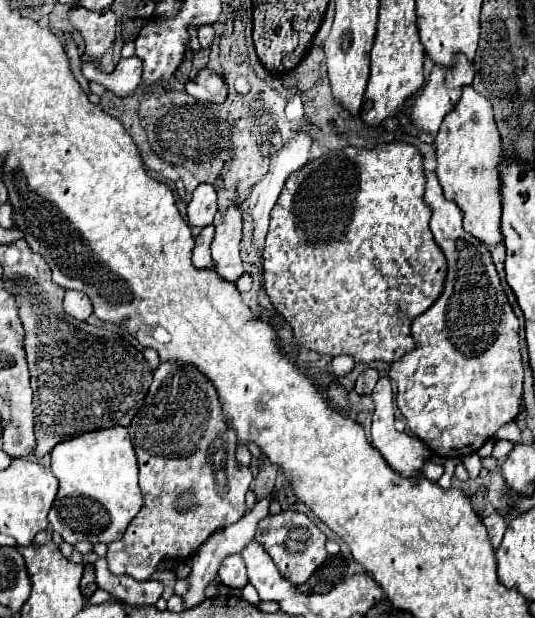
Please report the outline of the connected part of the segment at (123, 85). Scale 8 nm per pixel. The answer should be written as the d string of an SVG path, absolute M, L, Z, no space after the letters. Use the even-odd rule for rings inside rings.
M132 56L132 58L124 58L118 62L118 66L114 68L114 72L104 74L98 72L92 62L82 62L82 74L86 80L98 82L102 84L106 90L110 90L112 94L126 98L130 94L136 92L138 84L140 84L140 76L142 76L142 62L140 58Z

